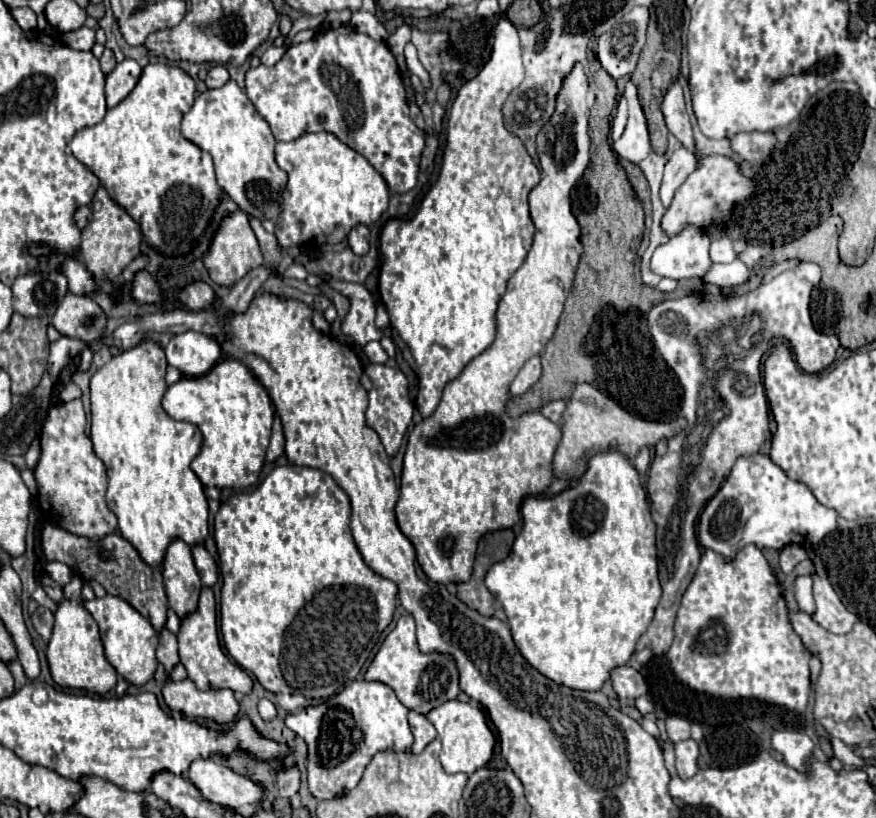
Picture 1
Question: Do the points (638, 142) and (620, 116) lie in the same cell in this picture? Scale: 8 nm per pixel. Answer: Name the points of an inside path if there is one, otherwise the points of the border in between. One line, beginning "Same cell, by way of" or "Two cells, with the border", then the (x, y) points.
Two cells, with the border (611, 141), (616, 141), (620, 139), (620, 136), (622, 136), (622, 134), (624, 133), (627, 124), (627, 100), (625, 99), (625, 97), (623, 97)

